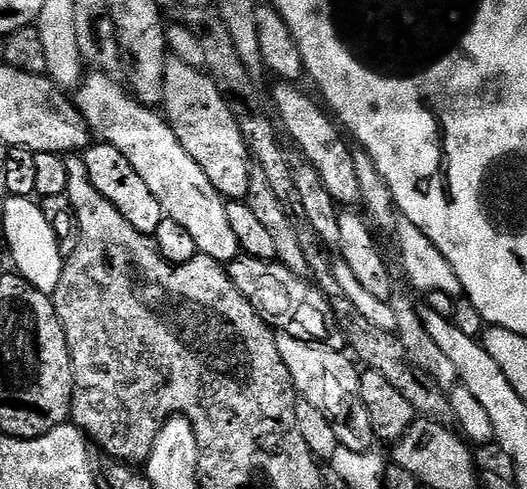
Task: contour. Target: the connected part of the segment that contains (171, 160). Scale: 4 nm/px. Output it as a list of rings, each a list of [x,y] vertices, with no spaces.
[[[92,71],[75,90],[76,110],[84,116],[89,129],[103,144],[118,147],[118,151],[126,155],[134,171],[138,171],[141,179],[150,186],[154,199],[162,203],[165,217],[186,227],[186,232],[194,239],[197,253],[205,253],[210,259],[221,263],[241,256],[238,239],[226,220],[225,198],[221,197],[214,183],[206,179],[206,171],[202,171],[202,167],[190,159],[186,147],[178,143],[178,135],[174,135],[167,120],[155,108],[140,104],[116,80],[115,76]]]

